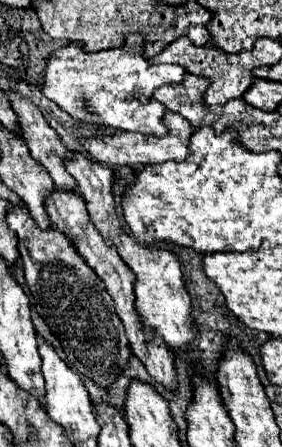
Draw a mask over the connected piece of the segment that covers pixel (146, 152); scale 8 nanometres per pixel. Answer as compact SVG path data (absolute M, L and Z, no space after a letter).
M167 112L165 114L165 124L169 126L169 134L159 138L159 136L147 136L147 134L135 134L135 132L121 132L115 136L103 136L103 138L87 138L83 140L83 146L87 148L87 152L99 160L101 164L119 164L119 166L147 166L147 164L161 164L167 160L177 160L181 162L183 158L187 158L187 154L191 154L189 150L189 140L191 134L195 132L193 126L175 112Z

